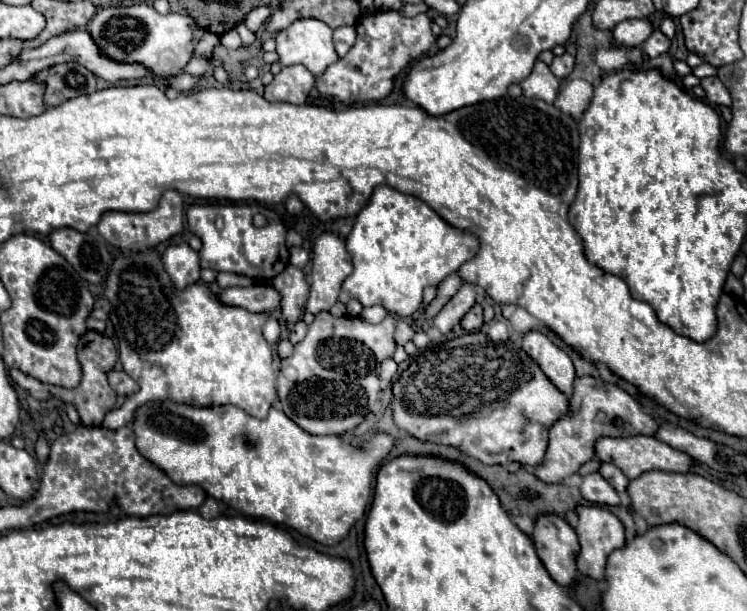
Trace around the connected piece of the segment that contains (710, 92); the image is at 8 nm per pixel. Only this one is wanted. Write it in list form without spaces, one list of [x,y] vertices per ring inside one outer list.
[[[705,77],[701,79],[701,85],[707,93],[707,101],[713,105],[731,105],[731,95],[727,87],[721,83],[719,77]]]

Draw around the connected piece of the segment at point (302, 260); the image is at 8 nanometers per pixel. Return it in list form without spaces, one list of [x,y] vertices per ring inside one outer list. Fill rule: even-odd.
[[[291,247],[289,253],[291,253],[289,263],[295,265],[295,267],[303,267],[303,265],[309,261],[309,253],[307,253],[303,247]]]

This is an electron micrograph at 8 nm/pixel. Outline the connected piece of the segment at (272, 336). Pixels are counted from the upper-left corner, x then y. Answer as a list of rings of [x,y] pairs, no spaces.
[[[269,317],[269,319],[267,319],[267,323],[263,325],[263,337],[273,345],[273,343],[277,343],[277,341],[279,341],[279,333],[281,333],[281,329],[279,329],[277,319]]]

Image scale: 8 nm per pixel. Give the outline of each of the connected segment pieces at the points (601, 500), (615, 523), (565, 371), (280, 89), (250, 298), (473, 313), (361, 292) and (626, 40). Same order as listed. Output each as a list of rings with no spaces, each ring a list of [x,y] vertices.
[[[589,473],[583,477],[581,495],[589,503],[599,505],[621,505],[617,491],[609,485],[609,481],[601,473]]]
[[[577,505],[575,511],[579,517],[575,533],[581,545],[577,569],[593,579],[601,579],[607,555],[625,543],[625,529],[621,521],[603,507]]]
[[[529,331],[523,337],[523,351],[541,367],[541,371],[547,375],[547,379],[551,379],[551,383],[555,383],[559,391],[565,395],[573,393],[575,367],[563,349],[559,349],[543,333]]]
[[[291,65],[291,67],[283,67],[275,75],[275,79],[265,87],[263,97],[271,103],[285,101],[293,105],[303,105],[313,85],[315,85],[315,77],[307,67]]]
[[[271,285],[229,287],[223,289],[217,297],[225,305],[237,305],[251,313],[271,313],[281,305],[281,293]]]
[[[473,305],[471,311],[467,311],[467,315],[461,319],[461,327],[465,331],[479,331],[481,325],[483,325],[483,307]]]
[[[383,185],[375,189],[371,203],[367,203],[367,207],[363,207],[363,211],[357,215],[353,231],[347,237],[347,251],[353,259],[353,273],[343,281],[343,293],[351,299],[357,299],[363,307],[381,305],[389,313],[411,317],[421,305],[425,287],[439,285],[449,273],[455,273],[463,263],[477,255],[479,237],[473,231],[453,227],[419,197]]]
[[[625,19],[613,29],[613,39],[621,47],[641,45],[653,33],[653,23],[647,19]]]

